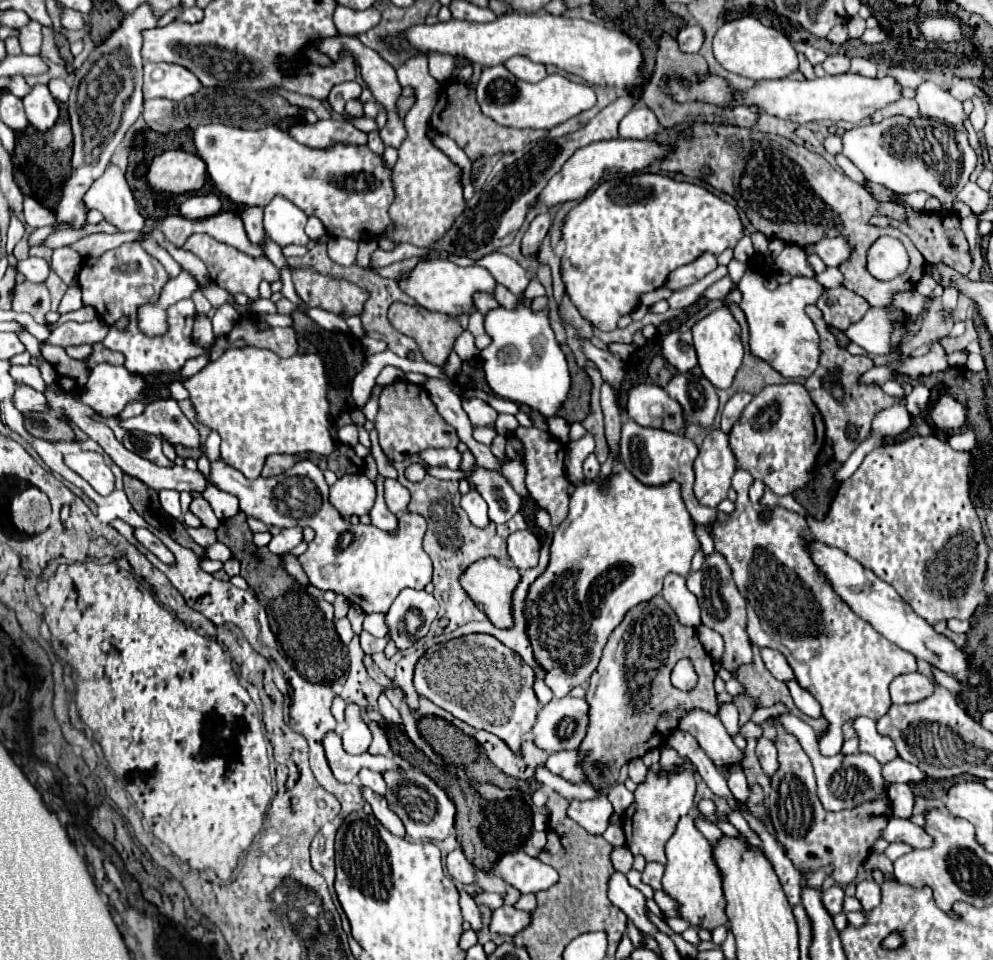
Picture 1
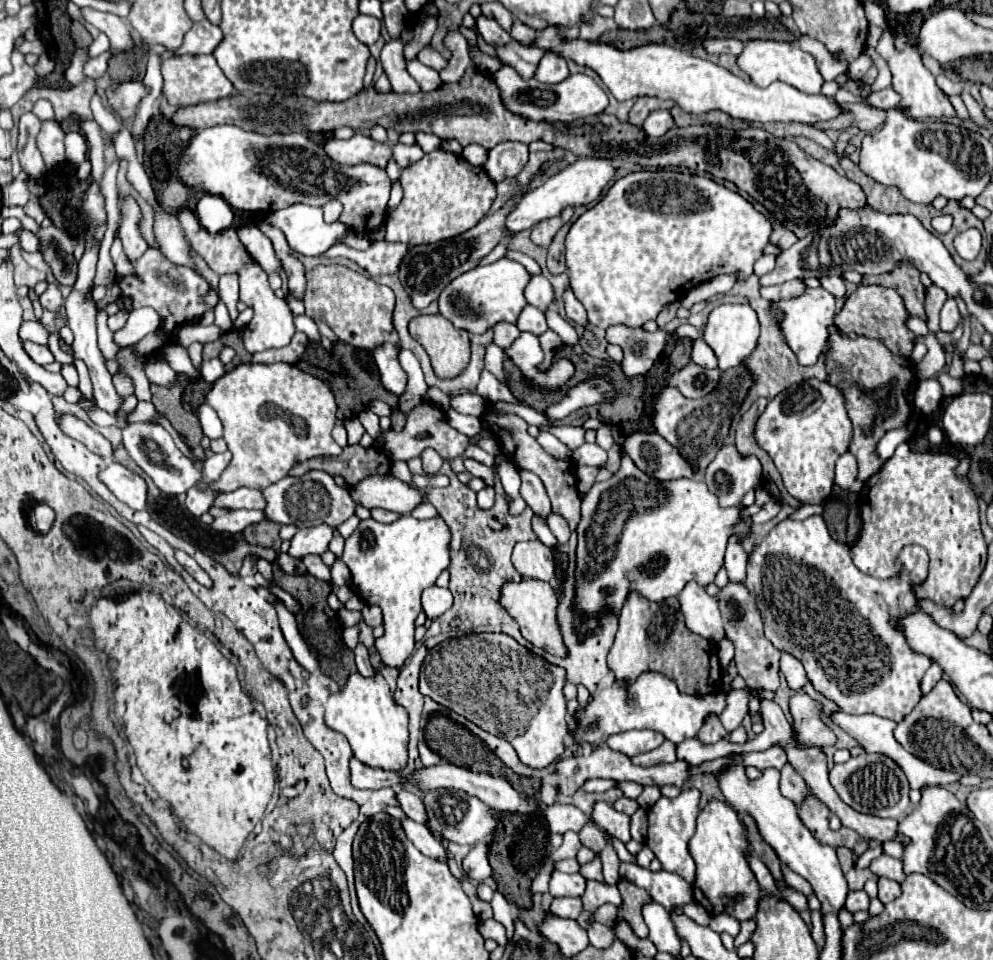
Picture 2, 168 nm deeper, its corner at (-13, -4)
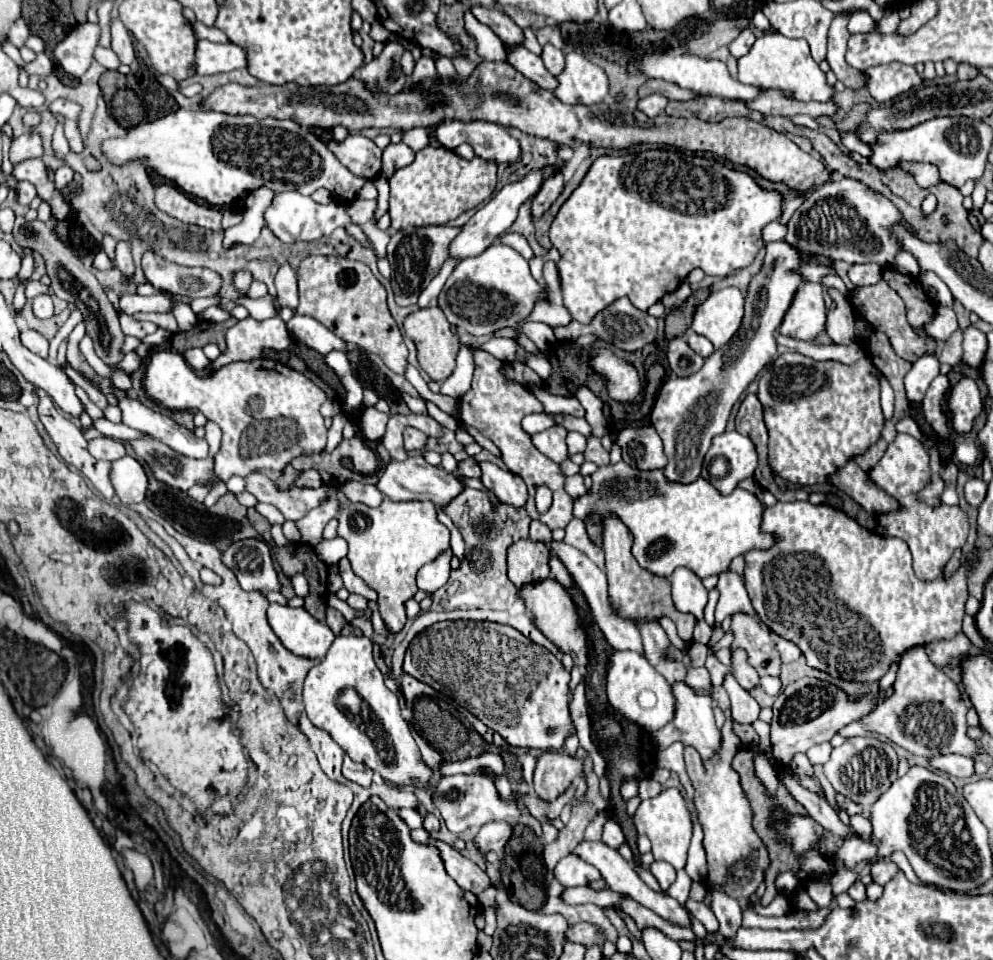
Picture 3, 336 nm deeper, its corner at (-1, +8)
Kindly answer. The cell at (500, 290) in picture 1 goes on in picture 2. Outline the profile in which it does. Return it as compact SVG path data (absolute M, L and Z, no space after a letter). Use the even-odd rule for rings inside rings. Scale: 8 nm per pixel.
M525 306L525 310L519 316L517 326L519 326L521 332L531 332L535 336L541 336L543 332L547 332L545 314L537 312L537 308L533 308L533 306Z

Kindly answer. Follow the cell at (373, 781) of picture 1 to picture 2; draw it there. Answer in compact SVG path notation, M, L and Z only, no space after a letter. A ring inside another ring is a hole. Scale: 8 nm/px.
M397 790L397 800L401 802L403 812L405 812L411 820L429 826L429 822L427 822L427 810L425 810L425 804L421 802L421 798L417 798L415 794L411 794L411 792L407 792L407 790Z

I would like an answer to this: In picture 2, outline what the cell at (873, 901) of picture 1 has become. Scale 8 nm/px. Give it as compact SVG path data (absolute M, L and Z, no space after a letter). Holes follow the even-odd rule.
M879 878L879 900L883 904L889 904L891 900L895 900L901 894L901 884L889 878Z

